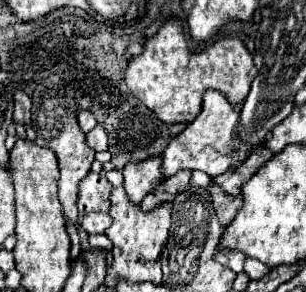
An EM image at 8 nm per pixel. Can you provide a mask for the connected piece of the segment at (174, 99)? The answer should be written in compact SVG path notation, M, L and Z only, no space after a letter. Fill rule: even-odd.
M169 19L161 29L159 33L155 33L143 47L143 53L139 57L133 57L127 65L127 71L125 71L125 81L127 81L127 87L131 89L131 93L147 107L151 109L163 123L191 123L197 113L201 111L201 105L203 105L203 93L207 89L217 89L221 91L229 103L233 107L241 105L243 99L247 97L249 89L251 89L251 81L255 79L257 75L257 69L255 69L255 63L253 63L253 57L249 55L247 47L243 45L241 39L237 37L225 37L225 41L215 41L213 45L197 51L189 45L187 37L183 35L183 29L181 29L181 21L179 19Z

